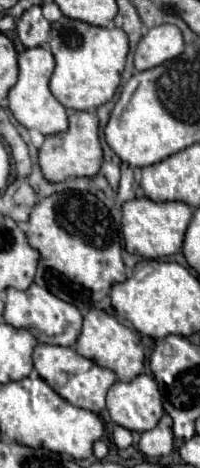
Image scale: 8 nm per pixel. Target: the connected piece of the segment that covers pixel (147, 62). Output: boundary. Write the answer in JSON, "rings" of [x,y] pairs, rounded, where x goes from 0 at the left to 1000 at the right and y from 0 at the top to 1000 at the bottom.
{"rings":[[[785,53],[695,88],[675,105],[675,147],[785,143],[915,113],[915,79],[875,53]]]}

